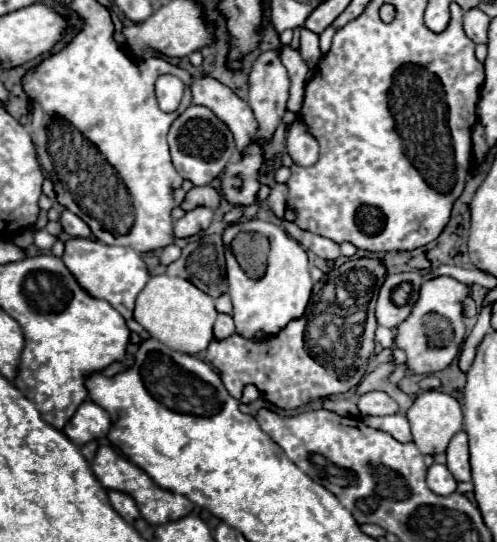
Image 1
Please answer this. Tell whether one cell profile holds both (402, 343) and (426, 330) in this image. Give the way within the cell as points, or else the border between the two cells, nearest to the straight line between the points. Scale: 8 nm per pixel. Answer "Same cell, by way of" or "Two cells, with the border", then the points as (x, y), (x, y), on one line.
Same cell, by way of (414, 331)

